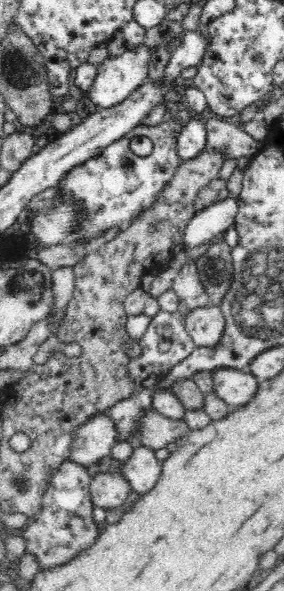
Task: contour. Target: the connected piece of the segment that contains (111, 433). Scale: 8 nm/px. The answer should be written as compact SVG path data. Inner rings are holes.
M108 412L96 413L76 429L69 458L88 468L109 455L117 441L117 426L113 417Z

